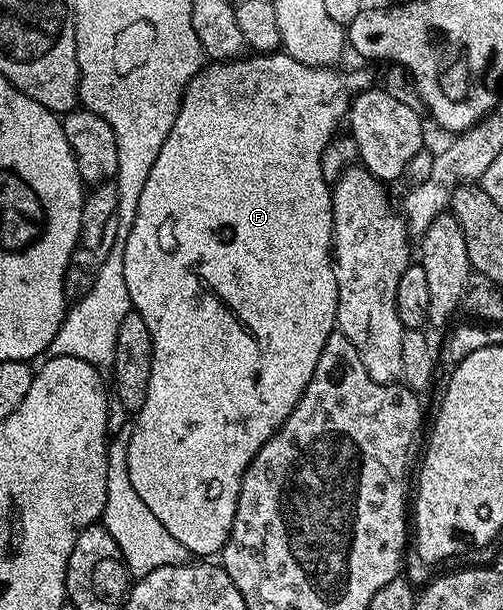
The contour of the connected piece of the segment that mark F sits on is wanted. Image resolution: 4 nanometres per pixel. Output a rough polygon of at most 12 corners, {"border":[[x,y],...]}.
{"border":[[361,68],[185,88],[121,248],[127,474],[197,558],[337,328]]}

